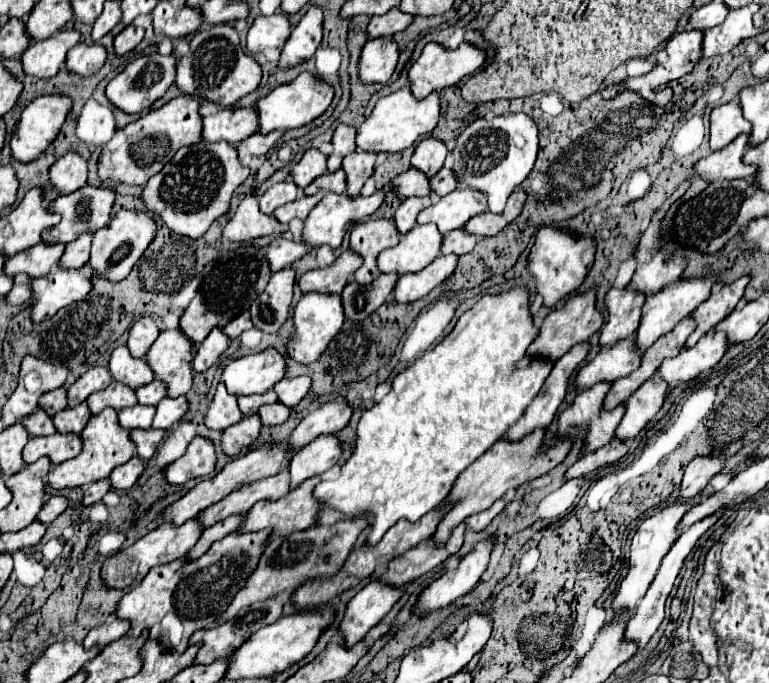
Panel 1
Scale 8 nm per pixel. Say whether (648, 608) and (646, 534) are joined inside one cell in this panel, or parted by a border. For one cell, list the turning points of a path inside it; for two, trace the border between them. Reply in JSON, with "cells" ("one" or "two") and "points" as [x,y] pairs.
{"cells":"two","points":[[631,613],[634,612],[639,601],[645,596],[649,585],[653,582],[655,575],[657,575],[663,557],[667,555],[674,543]]}

